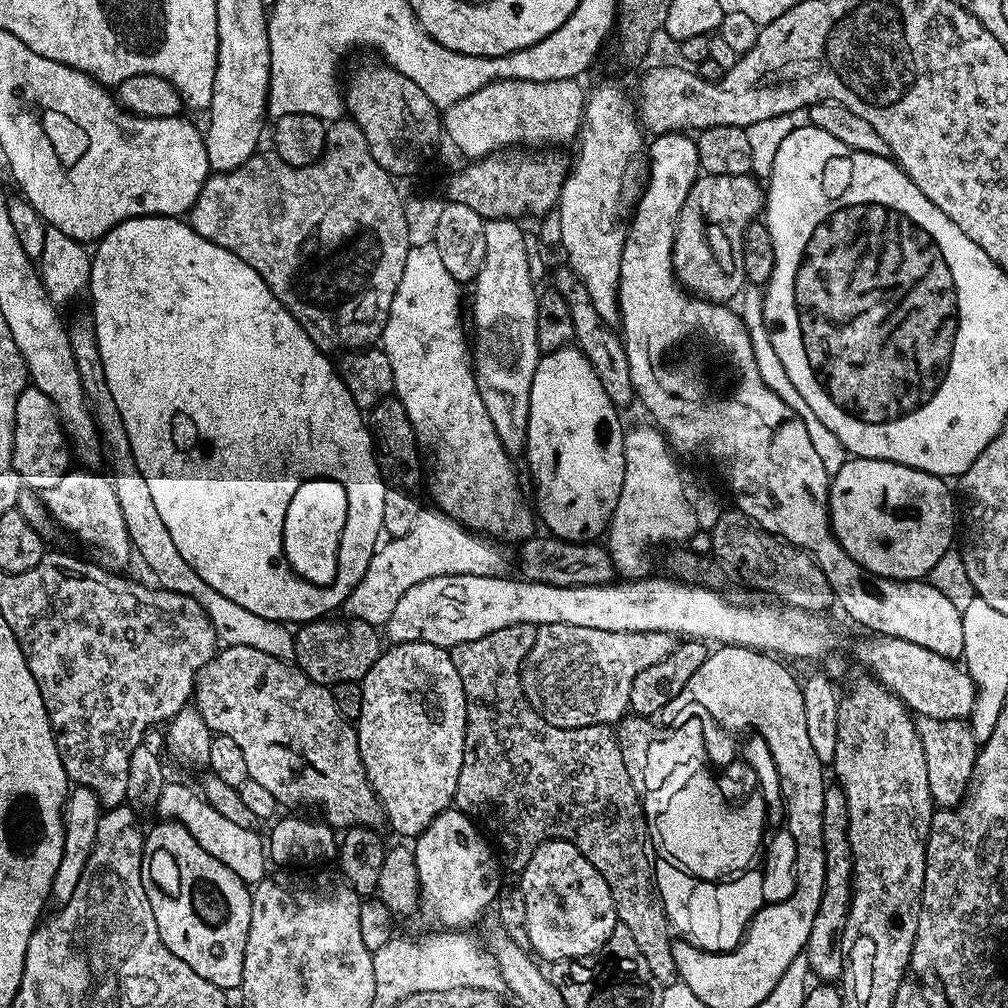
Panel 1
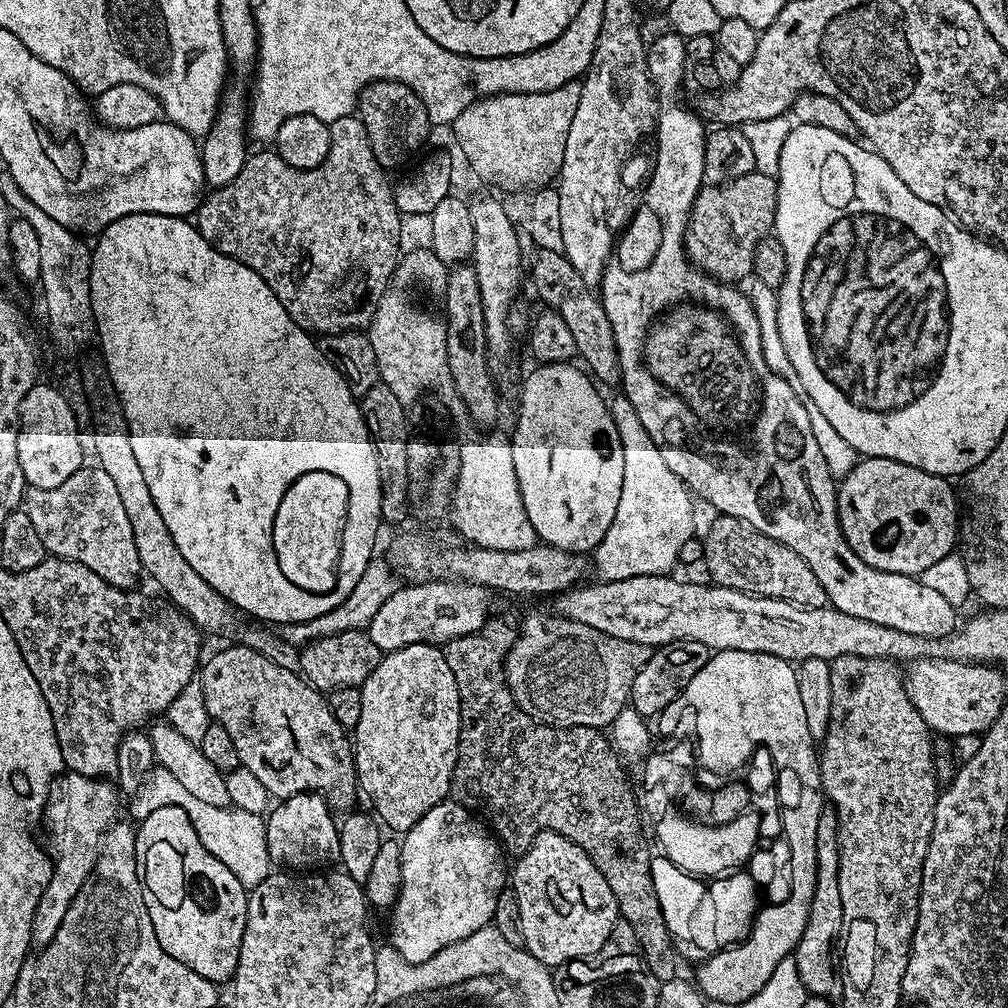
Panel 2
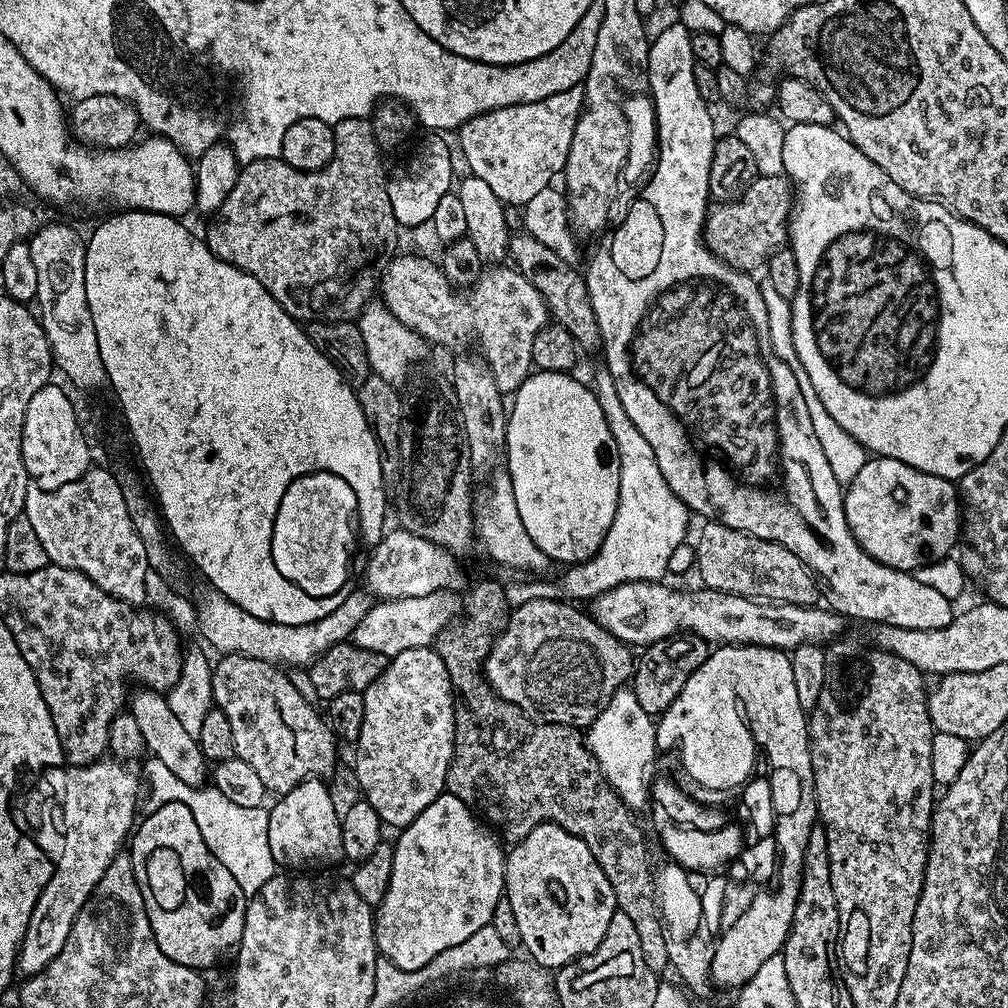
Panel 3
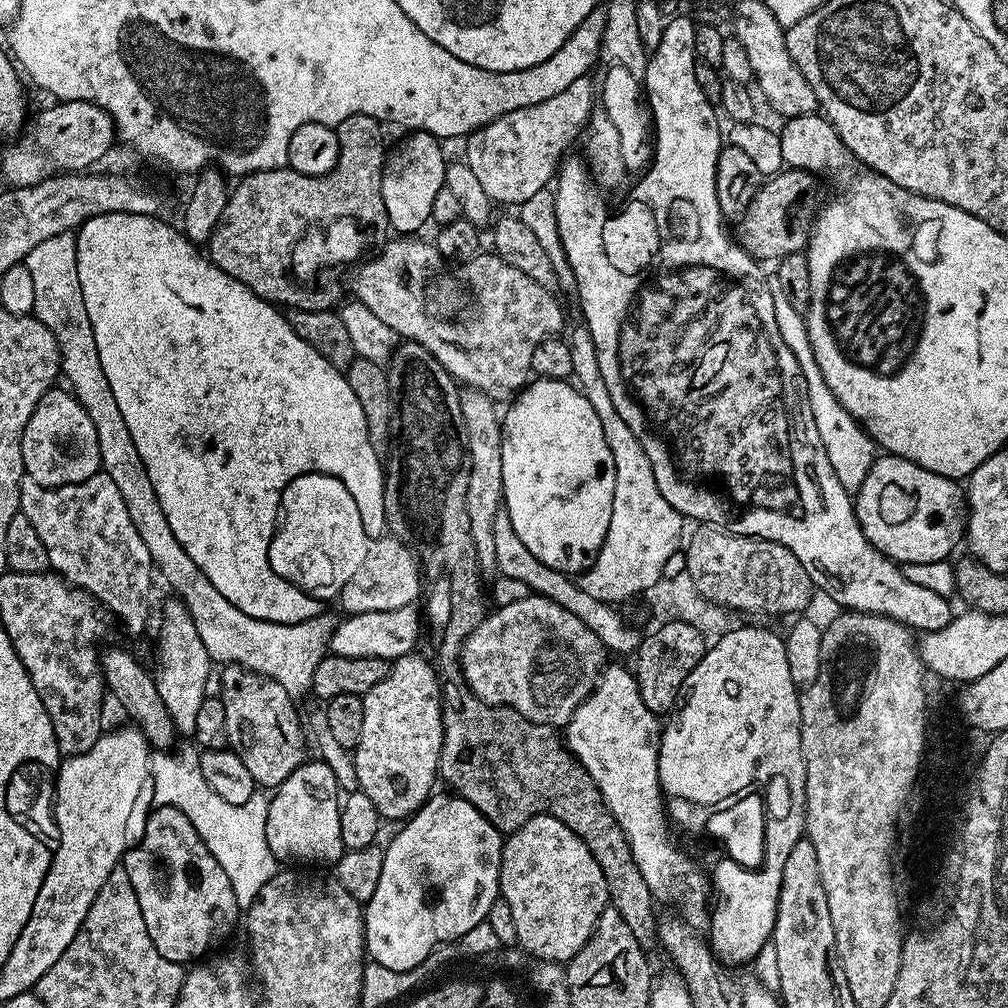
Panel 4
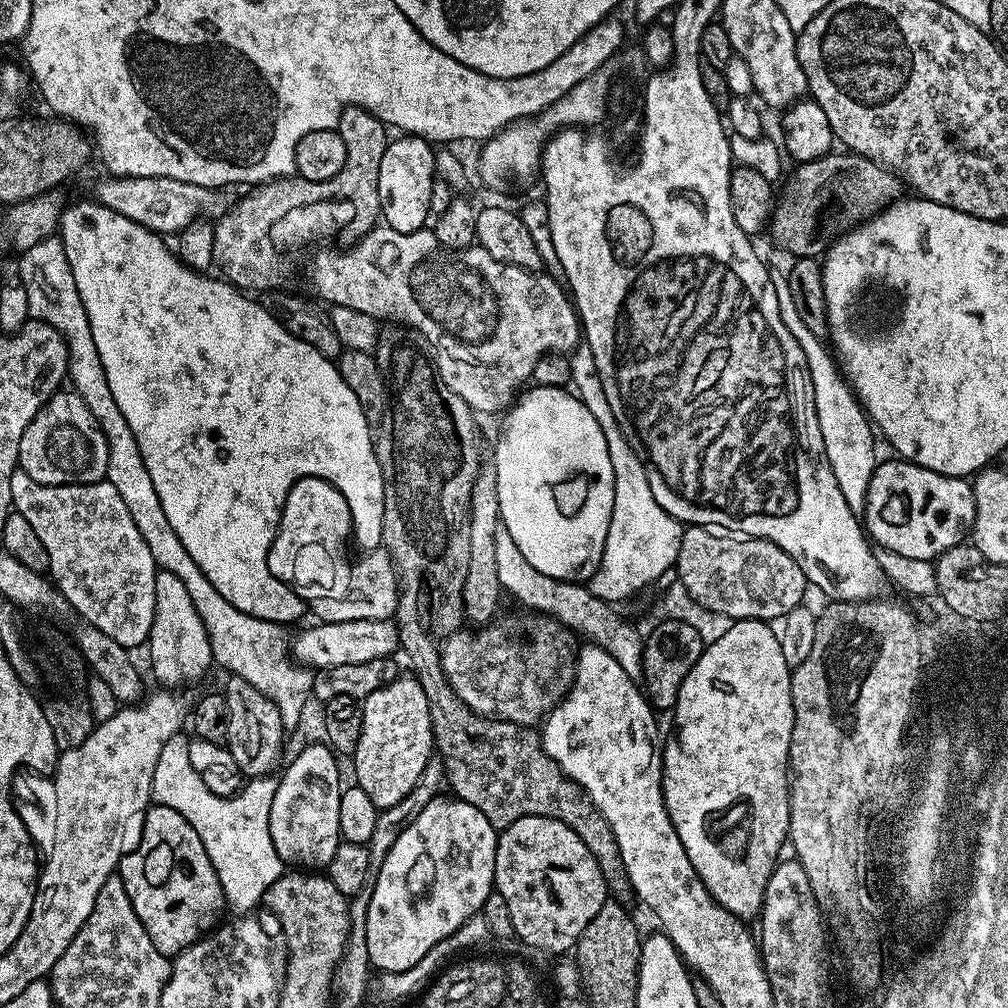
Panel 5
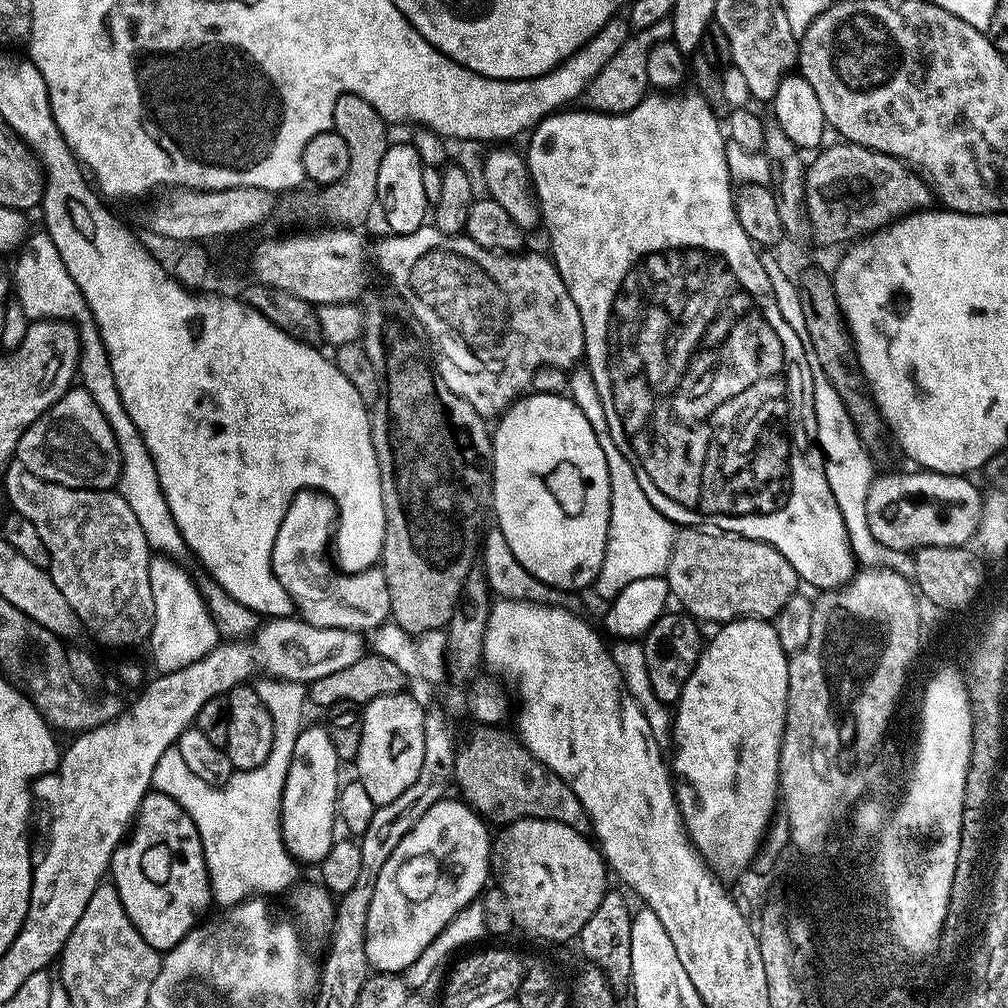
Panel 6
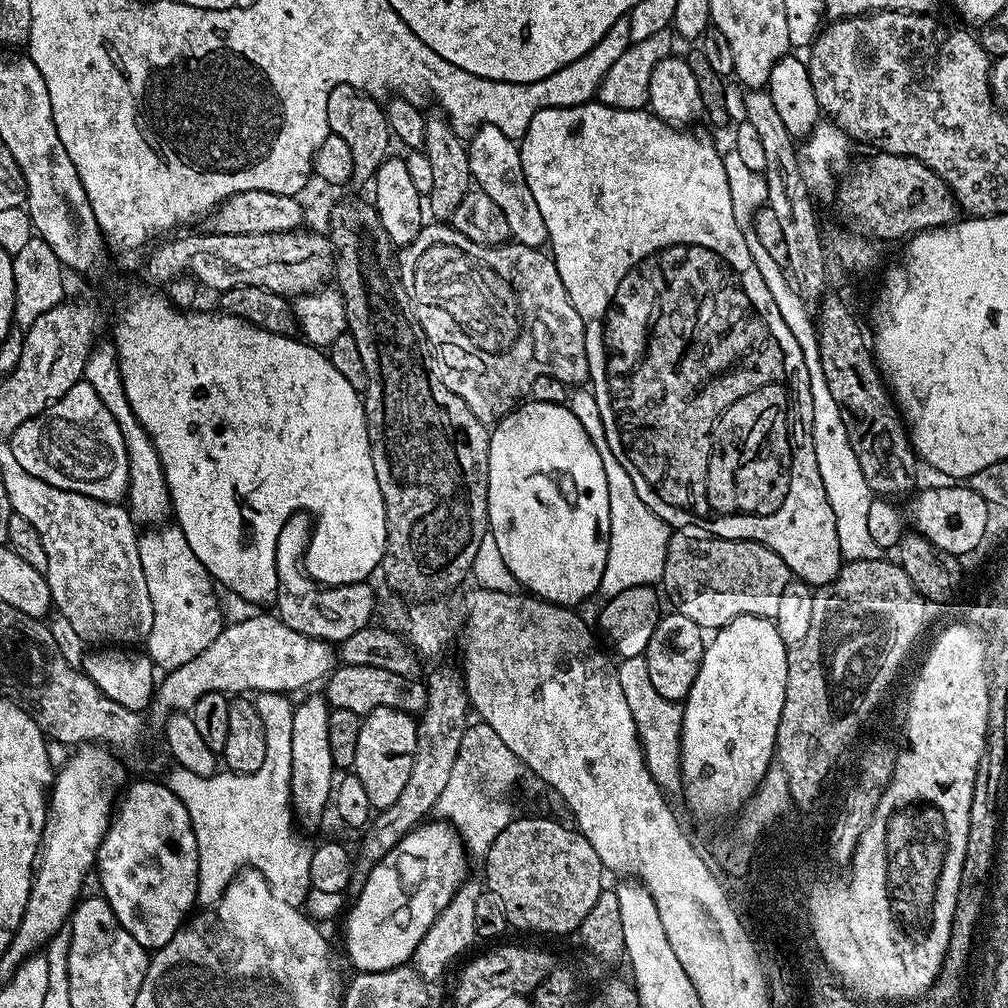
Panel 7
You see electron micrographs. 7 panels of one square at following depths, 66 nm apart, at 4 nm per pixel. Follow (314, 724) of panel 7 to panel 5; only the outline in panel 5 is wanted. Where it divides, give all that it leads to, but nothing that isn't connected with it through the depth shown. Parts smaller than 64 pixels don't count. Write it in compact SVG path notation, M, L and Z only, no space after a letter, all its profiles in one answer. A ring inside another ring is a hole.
M327 743L308 744L278 776L274 802L270 806L270 838L280 861L292 870L324 870L334 850L342 843L338 826L338 759Z

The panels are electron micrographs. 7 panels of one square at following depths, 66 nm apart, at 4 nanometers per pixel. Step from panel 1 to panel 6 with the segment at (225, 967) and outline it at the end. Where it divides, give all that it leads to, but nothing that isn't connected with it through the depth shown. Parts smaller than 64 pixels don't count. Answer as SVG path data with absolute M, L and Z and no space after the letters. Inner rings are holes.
M162 790L149 791L140 803L130 835L112 856L110 883L118 890L118 898L122 898L122 906L138 934L142 934L144 941L161 954L178 946L178 942L186 938L188 931L201 923L205 915L203 912L213 907L206 858L198 830L190 814L186 814L186 810L182 810L182 806L178 806L178 802L174 802L174 798L167 796Z

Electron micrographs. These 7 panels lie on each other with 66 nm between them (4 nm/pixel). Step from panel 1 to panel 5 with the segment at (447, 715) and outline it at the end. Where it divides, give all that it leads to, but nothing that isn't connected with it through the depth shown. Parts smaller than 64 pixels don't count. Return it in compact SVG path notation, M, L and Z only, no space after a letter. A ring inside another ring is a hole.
M397 675L394 682L374 690L362 701L362 738L358 738L354 757L357 782L366 790L370 802L381 810L402 802L414 790L418 778L422 778L422 770L426 770L434 756L430 706L423 683L412 676Z

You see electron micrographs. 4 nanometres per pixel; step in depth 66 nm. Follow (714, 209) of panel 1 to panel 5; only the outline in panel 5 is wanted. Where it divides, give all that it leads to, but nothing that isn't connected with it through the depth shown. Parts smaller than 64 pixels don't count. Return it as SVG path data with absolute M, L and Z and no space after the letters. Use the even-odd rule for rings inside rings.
M829 151L827 156L819 156L817 160L797 163L796 173L788 180L788 193L784 200L775 201L770 217L770 233L782 247L793 252L793 257L813 255L814 249L808 244L808 236L817 236L821 245L831 245L838 233L843 234L871 216L877 216L901 195L902 181L889 168L883 168L876 161L854 152L836 151ZM831 188L836 188L836 196L828 192Z

